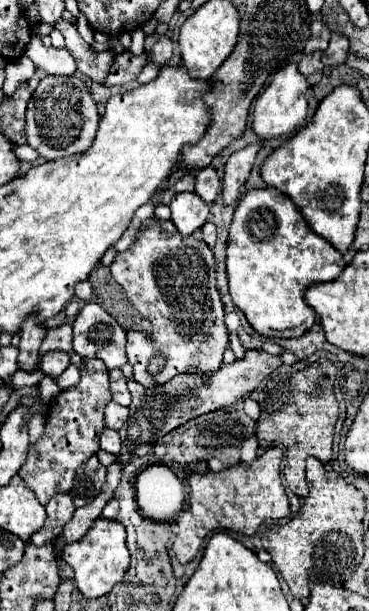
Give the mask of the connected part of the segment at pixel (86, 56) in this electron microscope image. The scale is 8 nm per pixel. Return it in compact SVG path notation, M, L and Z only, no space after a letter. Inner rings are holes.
M60 19L56 23L56 29L64 35L66 49L76 59L78 71L88 75L94 83L104 85L104 81L108 77L108 71L112 67L112 61L114 61L112 53L96 53L96 51L92 51L90 45L80 37L76 27L72 23L68 23L66 19Z

